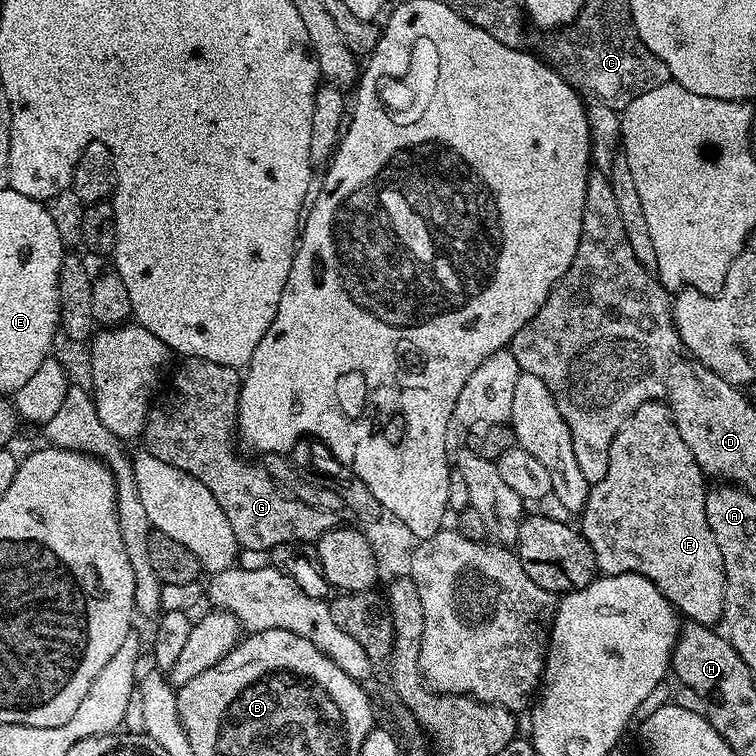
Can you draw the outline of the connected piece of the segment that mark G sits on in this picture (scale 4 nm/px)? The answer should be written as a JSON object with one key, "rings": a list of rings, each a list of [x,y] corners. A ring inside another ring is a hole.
{"rings":[[[189,356],[179,362],[162,395],[148,412],[143,447],[162,462],[192,475],[214,494],[241,549],[267,553],[279,544],[308,546],[329,532],[337,523],[337,513],[318,510],[295,500],[272,481],[259,463],[247,464],[242,457],[236,456],[234,433],[241,373],[206,358]]]}

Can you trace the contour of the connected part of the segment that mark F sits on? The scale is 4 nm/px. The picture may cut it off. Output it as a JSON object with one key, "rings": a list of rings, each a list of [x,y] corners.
{"rings":[[[636,418],[627,420],[612,439],[606,478],[589,487],[586,506],[578,516],[578,527],[586,542],[590,542],[590,550],[594,550],[596,567],[601,573],[610,576],[623,572],[638,574],[654,582],[681,617],[693,624],[719,625],[726,599],[726,574],[722,550],[718,550],[714,530],[710,530],[706,518],[706,477],[694,454],[690,454],[690,446],[682,442],[682,434],[678,434],[671,418],[665,419],[664,428],[649,436],[638,421]]]}

